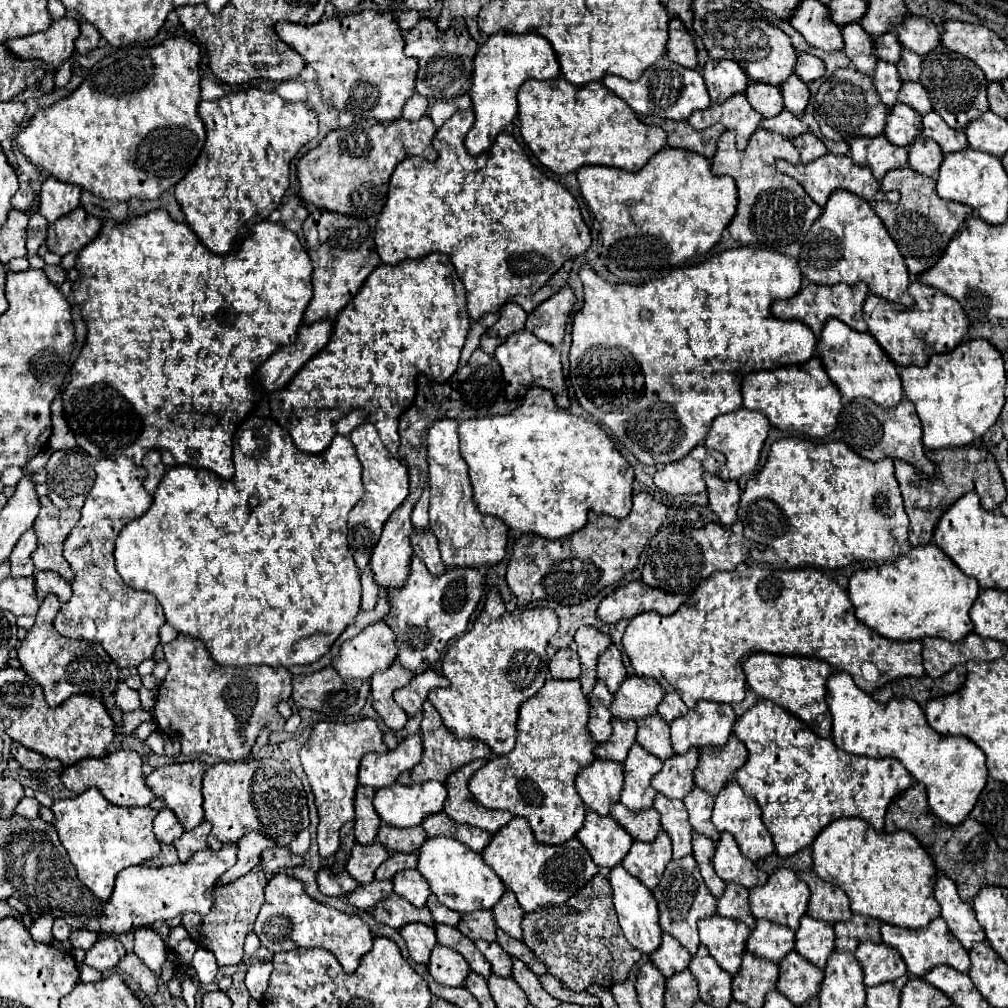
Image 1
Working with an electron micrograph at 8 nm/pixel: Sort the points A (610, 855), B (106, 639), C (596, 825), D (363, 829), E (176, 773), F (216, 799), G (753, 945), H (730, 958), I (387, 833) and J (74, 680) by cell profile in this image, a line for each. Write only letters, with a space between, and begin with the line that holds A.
A C
B
D
E
F
G
H
I
J

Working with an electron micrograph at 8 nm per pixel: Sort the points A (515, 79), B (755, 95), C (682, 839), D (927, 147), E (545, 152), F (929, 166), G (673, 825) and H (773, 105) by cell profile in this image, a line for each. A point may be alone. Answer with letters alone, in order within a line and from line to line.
A
B H
C G
D F
E

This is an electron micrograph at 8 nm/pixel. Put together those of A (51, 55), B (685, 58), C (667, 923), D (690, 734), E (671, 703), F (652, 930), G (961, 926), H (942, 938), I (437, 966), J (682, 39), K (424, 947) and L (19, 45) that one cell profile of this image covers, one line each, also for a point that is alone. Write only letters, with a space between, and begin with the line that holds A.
A L
B J
C
D
E
F
G
H
I
K

